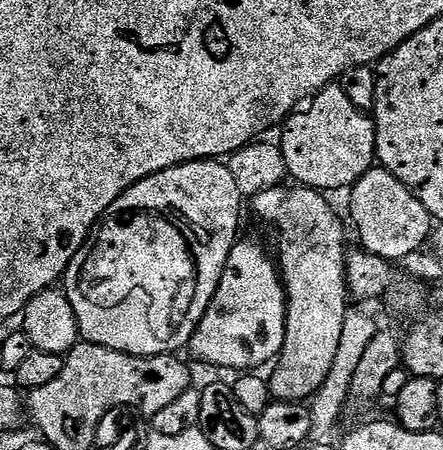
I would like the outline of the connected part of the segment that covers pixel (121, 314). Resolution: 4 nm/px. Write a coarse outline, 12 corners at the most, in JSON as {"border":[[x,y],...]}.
{"border":[[219,159],[162,170],[62,277],[81,337],[191,345],[240,232]]}

